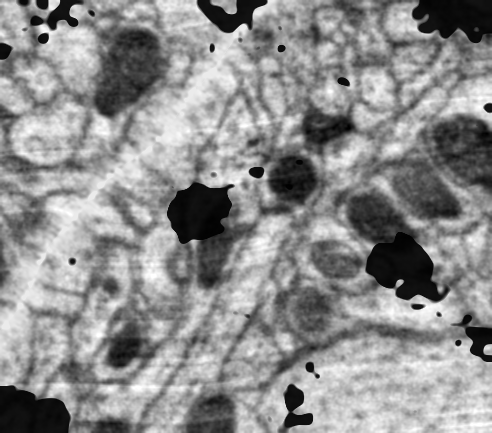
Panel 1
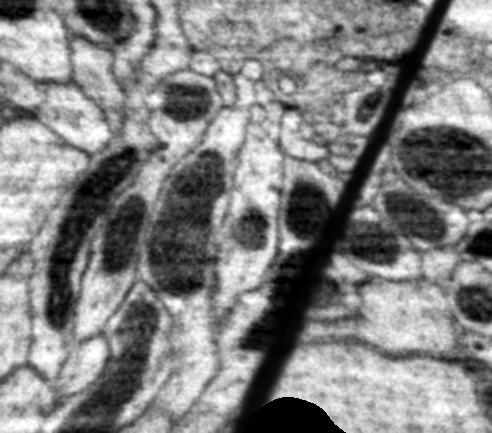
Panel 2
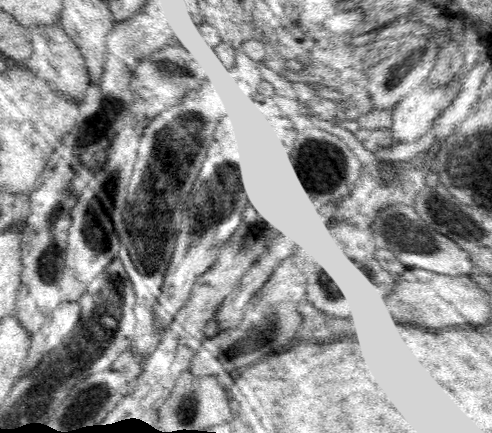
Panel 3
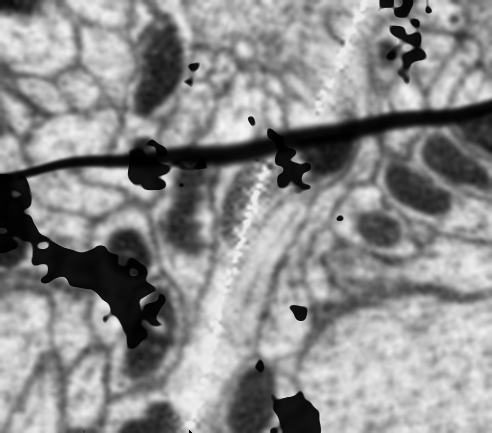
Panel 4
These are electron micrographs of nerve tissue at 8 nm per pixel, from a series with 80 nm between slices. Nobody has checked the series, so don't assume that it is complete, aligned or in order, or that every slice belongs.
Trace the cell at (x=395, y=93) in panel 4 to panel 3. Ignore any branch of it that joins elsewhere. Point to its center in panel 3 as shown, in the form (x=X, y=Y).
(x=414, y=115)

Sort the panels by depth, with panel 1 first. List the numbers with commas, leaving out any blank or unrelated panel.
1, 4, 3, 2

